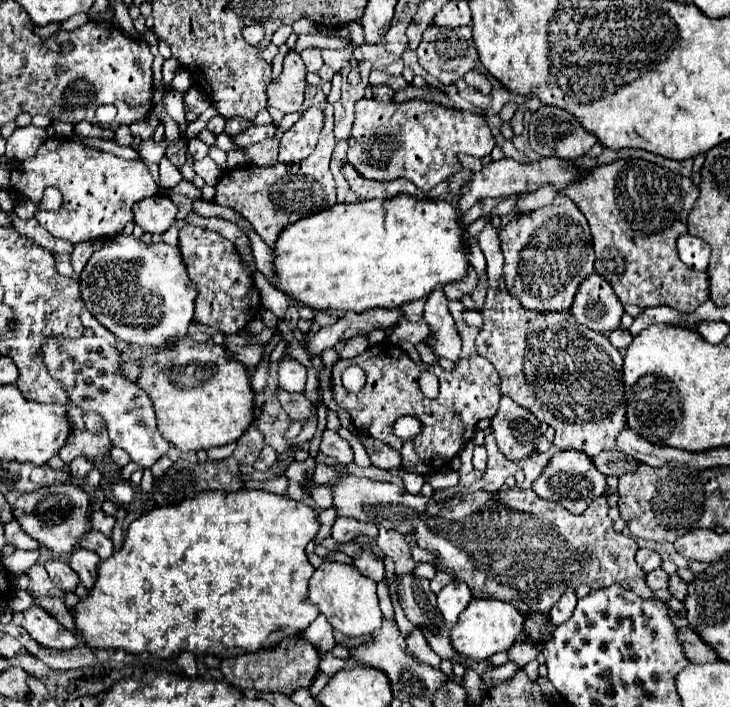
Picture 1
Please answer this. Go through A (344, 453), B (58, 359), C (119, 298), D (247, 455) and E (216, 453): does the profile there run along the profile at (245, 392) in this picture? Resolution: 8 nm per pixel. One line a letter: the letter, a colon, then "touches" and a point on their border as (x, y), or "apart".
A: apart
B: touches (155, 413)
C: touches (178, 339)
D: touches (243, 434)
E: touches (221, 445)

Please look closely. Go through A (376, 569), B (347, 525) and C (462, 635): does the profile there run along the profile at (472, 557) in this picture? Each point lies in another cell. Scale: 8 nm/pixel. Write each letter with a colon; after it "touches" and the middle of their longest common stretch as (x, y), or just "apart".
A: apart
B: touches (360, 520)
C: touches (502, 600)

